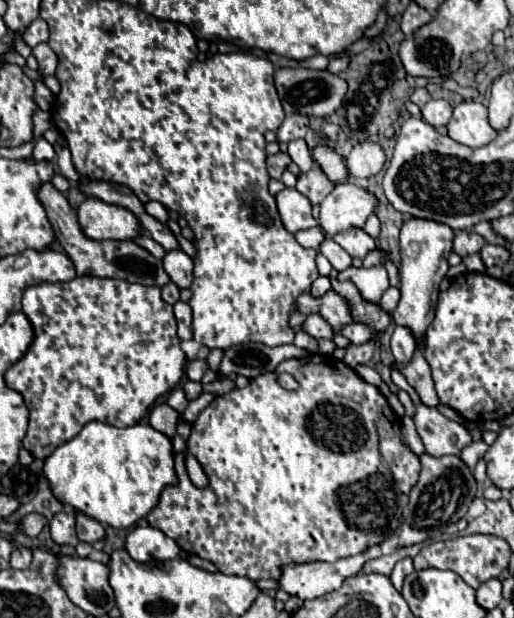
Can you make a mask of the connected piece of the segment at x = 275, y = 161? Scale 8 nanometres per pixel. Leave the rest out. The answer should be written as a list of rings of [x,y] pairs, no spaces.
[[[278,151],[276,155],[270,155],[270,157],[268,157],[268,173],[270,173],[270,177],[280,179],[282,171],[284,171],[290,163],[292,163],[292,159],[290,159],[290,155],[288,155],[288,153]]]

